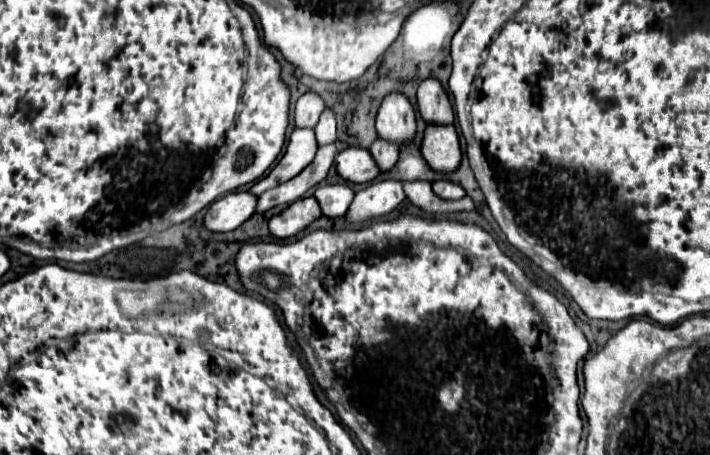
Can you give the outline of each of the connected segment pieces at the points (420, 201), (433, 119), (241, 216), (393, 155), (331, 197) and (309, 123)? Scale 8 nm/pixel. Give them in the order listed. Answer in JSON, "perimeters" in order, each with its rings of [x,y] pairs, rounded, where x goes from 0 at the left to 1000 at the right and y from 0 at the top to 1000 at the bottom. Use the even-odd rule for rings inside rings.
{"perimeters":[[[[573,398],[568,407],[568,415],[570,415],[573,437],[582,451],[587,451],[604,468],[635,468],[635,464],[666,464],[669,459],[666,437],[661,429],[649,433],[646,442],[618,437],[607,415],[607,398]]],[[[604,169],[593,178],[587,196],[587,231],[590,231],[590,248],[599,262],[599,270],[627,275],[627,270],[638,270],[641,262],[632,209],[618,182],[618,174]]],[[[331,420],[306,437],[289,473],[289,499],[311,512],[334,503],[359,468],[362,437],[365,433],[351,420]]],[[[534,301],[525,310],[520,332],[528,345],[528,358],[537,376],[548,376],[562,345],[562,319],[551,319],[551,310],[534,310]]],[[[480,402],[480,407],[446,411],[446,420],[441,429],[449,442],[455,473],[477,477],[477,473],[489,468],[489,459],[500,433],[500,420],[489,402]]],[[[432,200],[415,231],[415,279],[444,279],[455,240],[458,222],[444,200]]]]}

